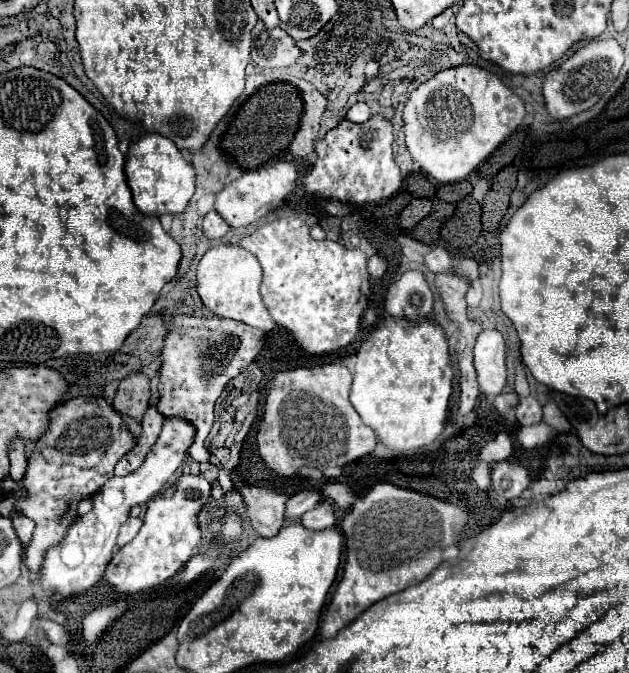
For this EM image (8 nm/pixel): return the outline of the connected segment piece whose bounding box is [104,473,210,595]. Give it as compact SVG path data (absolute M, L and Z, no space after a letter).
M182 475L158 499L148 501L144 525L134 541L124 545L110 561L104 577L120 593L132 595L142 589L156 587L170 579L192 555L200 543L198 513L210 497L210 483L202 475Z

